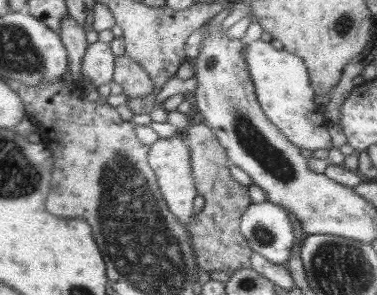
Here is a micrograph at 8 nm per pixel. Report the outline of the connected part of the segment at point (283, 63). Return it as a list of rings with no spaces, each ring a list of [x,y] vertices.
[[[258,39],[246,41],[243,50],[245,63],[255,86],[255,93],[264,114],[273,122],[284,136],[299,149],[330,150],[332,141],[328,133],[329,122],[324,118],[323,108],[314,105],[316,94],[311,87],[306,63],[286,49],[277,50],[269,42]]]

